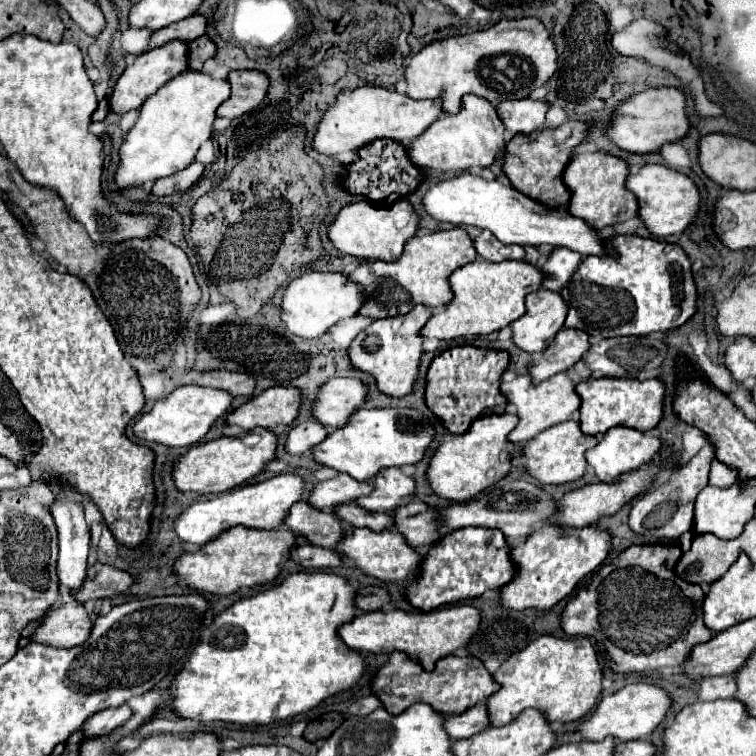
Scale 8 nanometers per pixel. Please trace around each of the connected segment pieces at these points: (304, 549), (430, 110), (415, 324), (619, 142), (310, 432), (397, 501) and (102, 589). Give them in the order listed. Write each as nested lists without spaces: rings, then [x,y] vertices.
[[[300,544],[292,550],[292,560],[304,568],[334,568],[342,564],[342,556],[336,550],[328,550],[314,544]]]
[[[360,86],[356,90],[340,92],[338,100],[330,106],[322,122],[318,124],[318,132],[314,136],[312,146],[314,150],[326,156],[336,156],[348,150],[360,150],[362,146],[378,138],[398,140],[406,146],[412,140],[416,140],[420,134],[424,134],[426,126],[430,126],[434,120],[438,120],[444,114],[446,112],[442,108],[442,98],[412,100],[410,96],[398,94],[396,90],[380,86]]]
[[[414,306],[408,314],[404,316],[394,316],[394,318],[382,318],[374,320],[372,326],[368,326],[354,342],[350,344],[350,360],[354,368],[360,368],[362,372],[368,372],[376,378],[380,392],[388,396],[408,396],[414,390],[414,384],[418,380],[418,370],[420,370],[420,360],[424,354],[424,336],[420,330],[424,324],[430,320],[432,310],[426,306]]]
[[[656,88],[634,94],[630,100],[618,106],[616,116],[608,128],[608,138],[622,150],[636,154],[658,152],[664,144],[678,142],[688,136],[692,124],[686,112],[686,96],[678,88]]]
[[[316,420],[296,424],[288,434],[286,450],[290,454],[304,454],[314,446],[318,446],[318,442],[322,442],[326,436],[328,436],[328,428],[320,426]]]
[[[386,468],[378,478],[374,478],[378,490],[374,494],[360,498],[358,504],[372,512],[392,514],[402,502],[410,502],[416,496],[416,482],[412,476],[404,474],[400,468]]]
[[[96,562],[94,566],[88,566],[86,586],[82,586],[82,594],[78,594],[78,600],[86,602],[92,598],[114,598],[118,594],[128,592],[132,584],[134,584],[132,574]]]

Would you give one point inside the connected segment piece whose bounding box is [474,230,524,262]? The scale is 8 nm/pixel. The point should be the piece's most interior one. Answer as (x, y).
(488, 247)

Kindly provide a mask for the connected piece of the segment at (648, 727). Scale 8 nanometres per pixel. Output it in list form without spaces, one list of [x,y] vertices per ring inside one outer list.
[[[628,684],[622,690],[618,690],[616,694],[604,696],[598,702],[598,706],[594,708],[594,712],[590,714],[590,718],[580,726],[580,732],[582,732],[582,736],[586,740],[596,740],[596,742],[598,740],[604,740],[606,736],[614,736],[616,740],[638,740],[638,738],[646,738],[646,736],[650,736],[658,728],[658,724],[664,720],[664,716],[666,716],[666,712],[670,708],[672,708],[672,698],[670,698],[670,694],[664,688],[654,686],[654,684]]]

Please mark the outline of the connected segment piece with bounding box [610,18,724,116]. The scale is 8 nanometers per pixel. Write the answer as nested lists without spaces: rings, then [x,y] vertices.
[[[640,18],[640,20],[634,20],[630,26],[626,26],[622,32],[616,32],[612,36],[612,46],[624,54],[624,56],[636,56],[636,58],[644,58],[648,60],[650,64],[654,66],[662,66],[662,68],[668,68],[672,74],[676,74],[678,78],[682,78],[694,92],[694,98],[696,98],[696,112],[700,116],[720,116],[724,114],[724,108],[720,104],[714,104],[708,100],[706,92],[704,92],[704,78],[702,78],[702,72],[690,62],[690,58],[682,58],[684,52],[680,50],[680,46],[670,38],[670,32],[660,26],[658,22],[652,22],[652,20],[646,20],[646,18]]]

